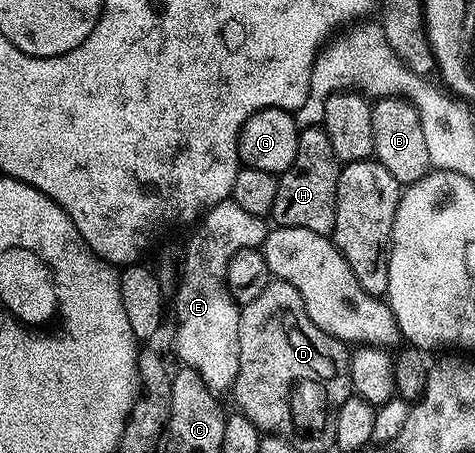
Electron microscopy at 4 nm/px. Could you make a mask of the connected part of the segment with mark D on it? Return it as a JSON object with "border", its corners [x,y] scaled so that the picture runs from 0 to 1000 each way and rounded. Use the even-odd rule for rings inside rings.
{"border":[[[577,616],[560,631],[556,647],[539,656],[539,664],[522,664],[507,680],[505,806],[488,857],[488,874],[493,872],[495,885],[501,887],[499,905],[522,918],[545,947],[596,960],[608,932],[602,863],[608,863],[611,845],[619,845],[619,837],[678,837],[678,845],[695,837],[695,845],[703,845],[703,819],[712,819],[712,828],[737,828],[737,775],[731,759],[682,735],[682,726],[657,717],[657,700],[648,700],[632,664],[632,647],[623,647],[615,629]],[[688,788],[707,795],[712,810],[695,810],[695,819],[686,819]]]}

